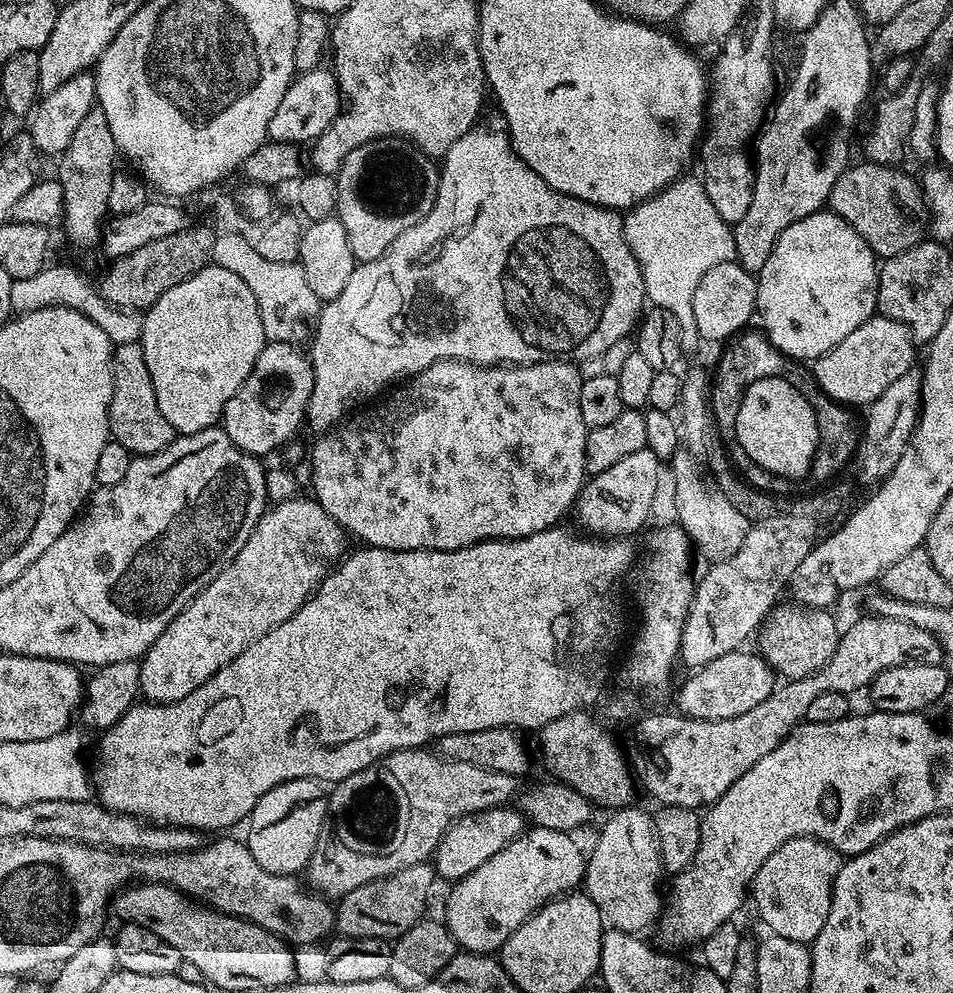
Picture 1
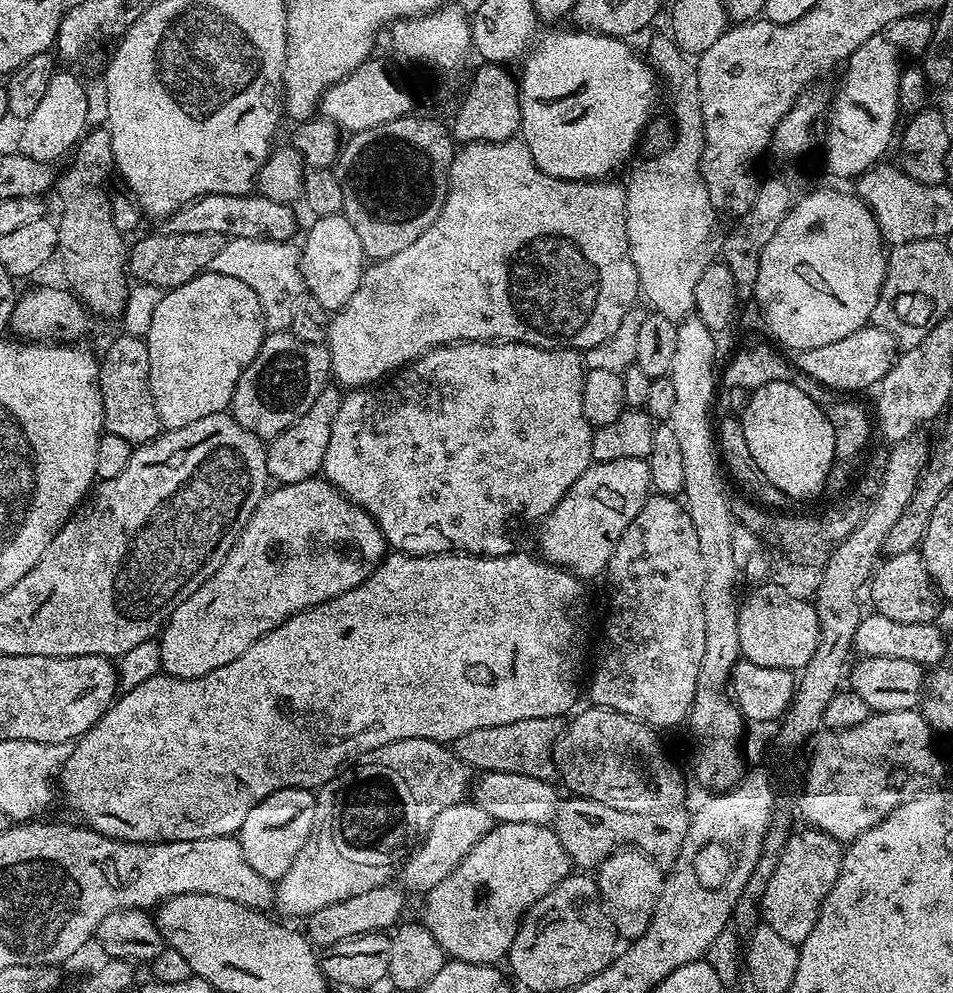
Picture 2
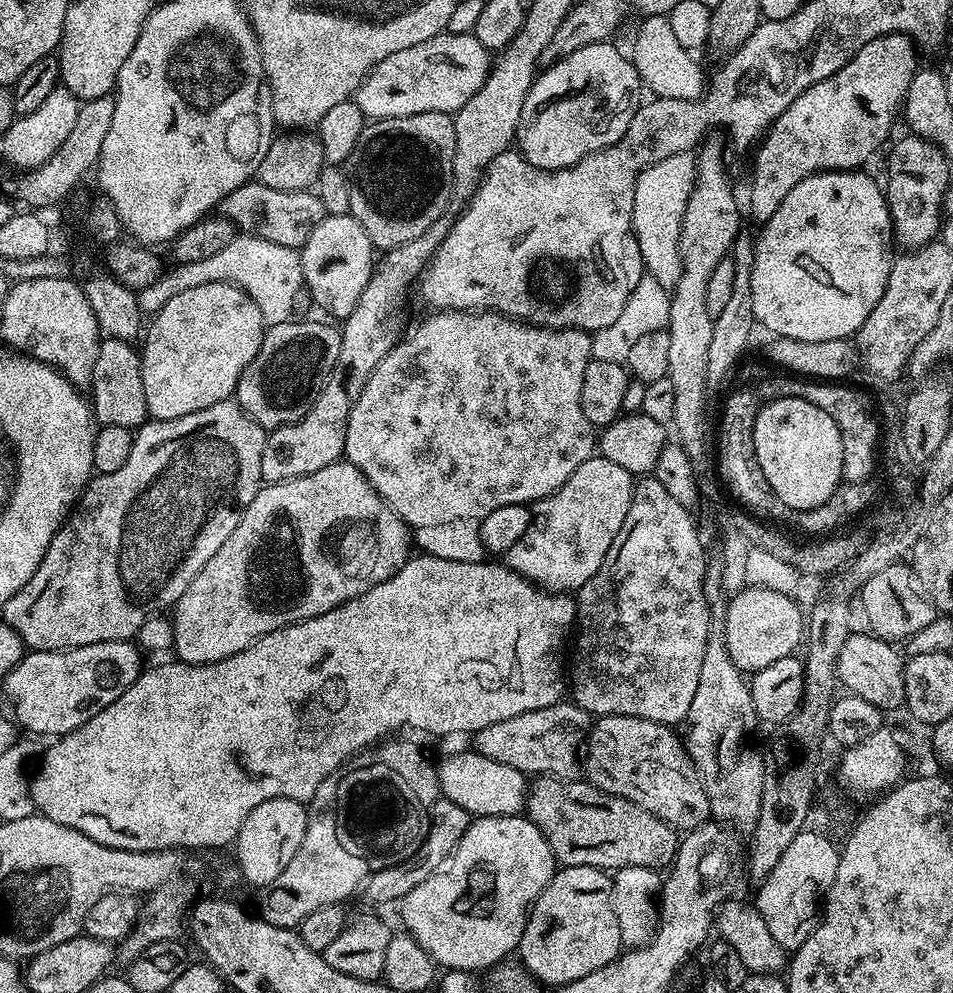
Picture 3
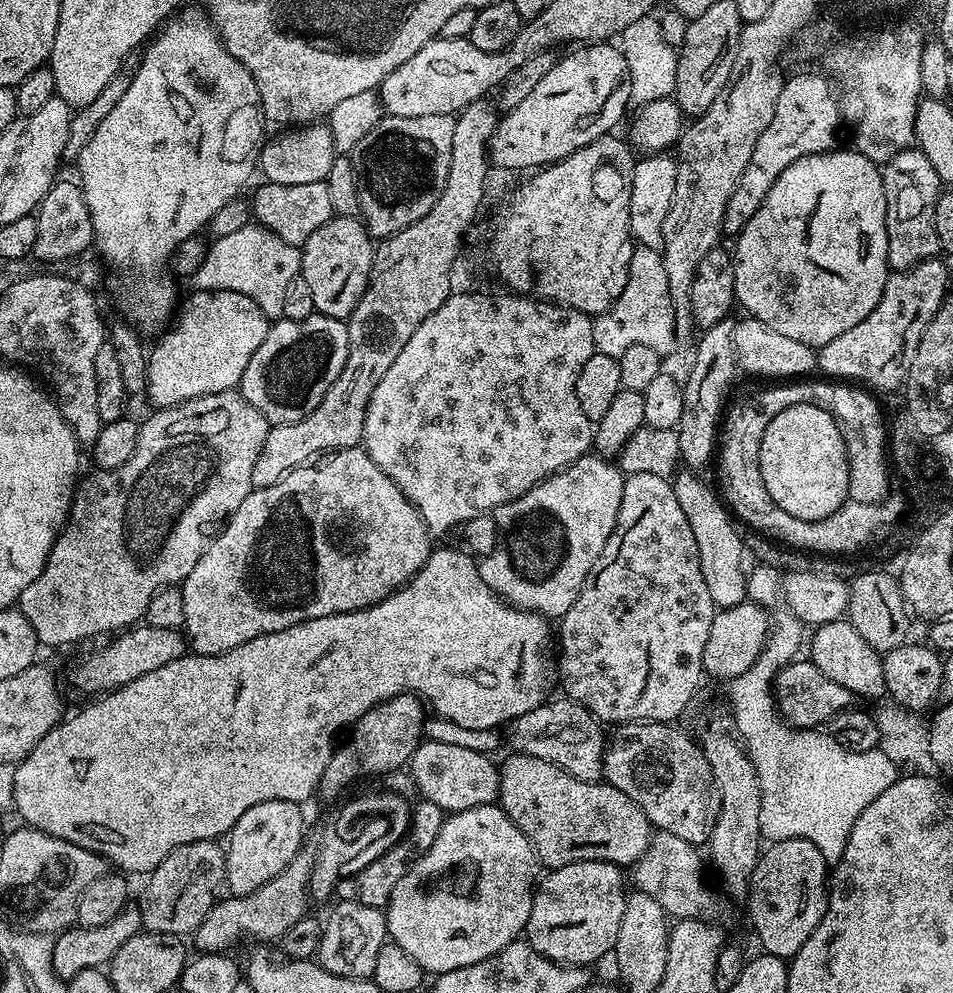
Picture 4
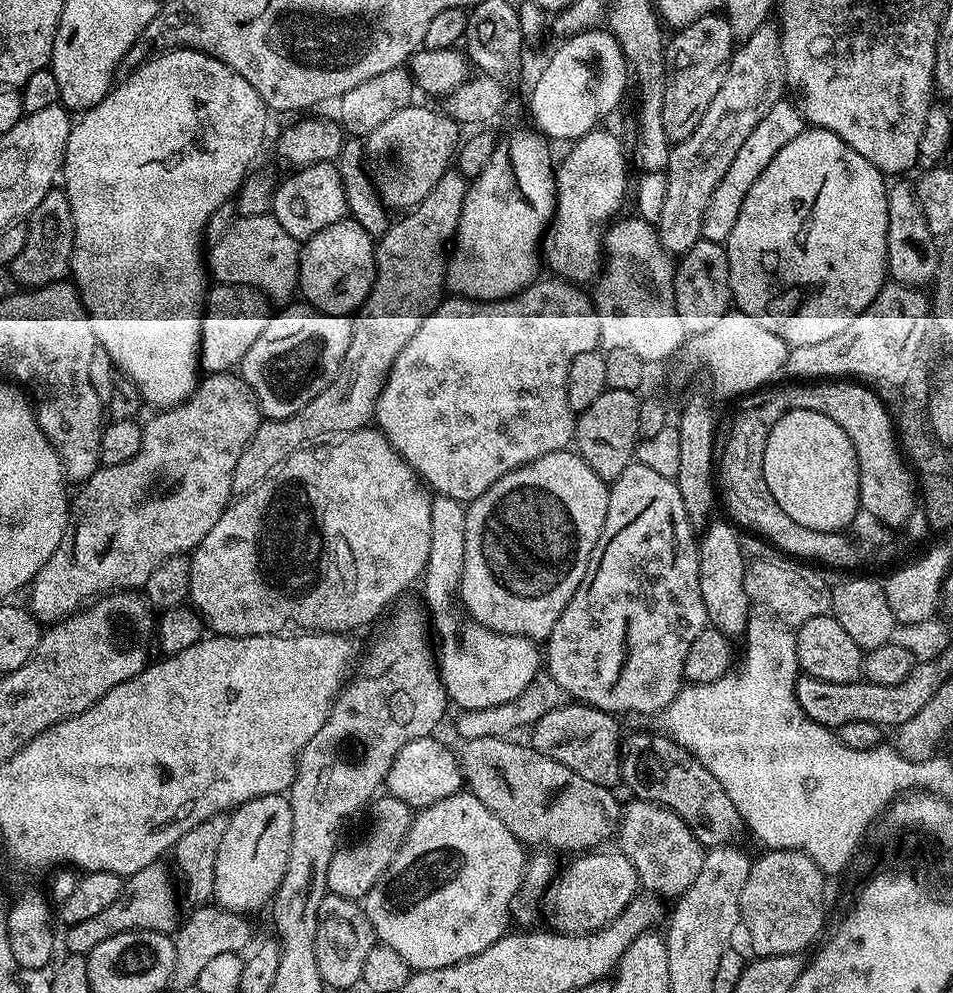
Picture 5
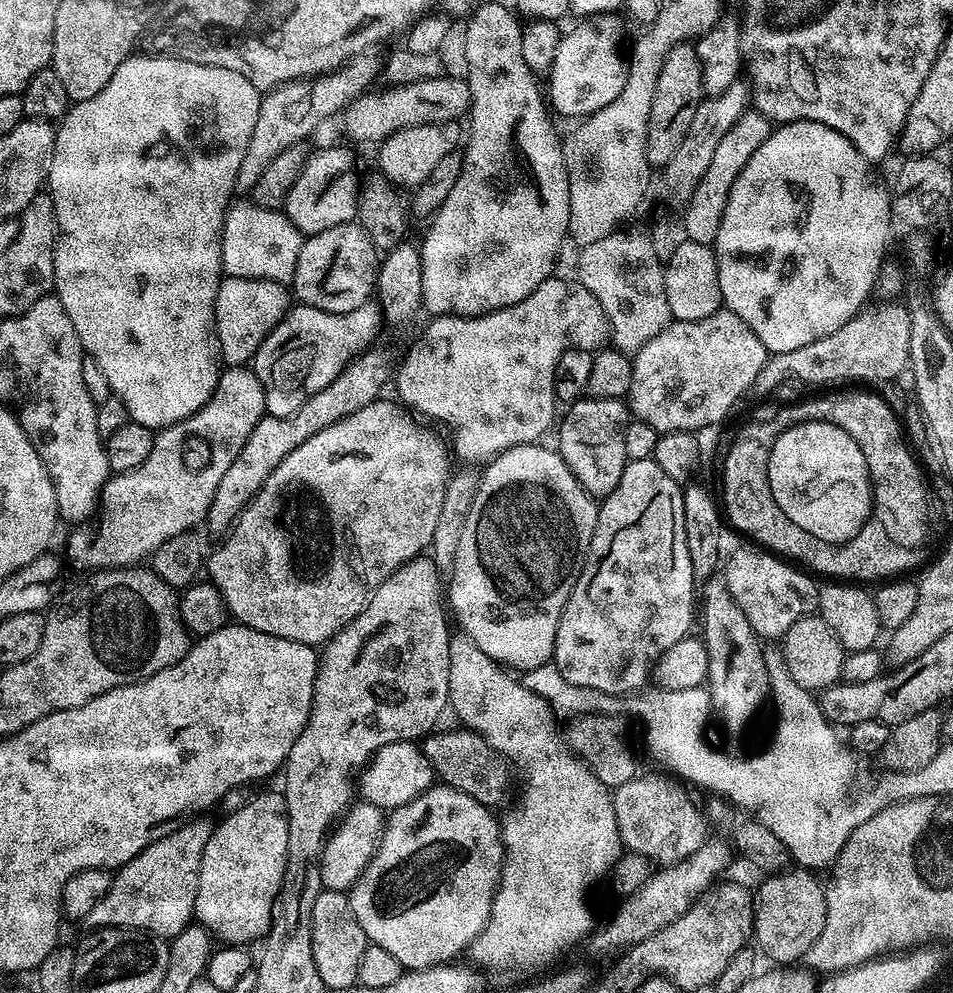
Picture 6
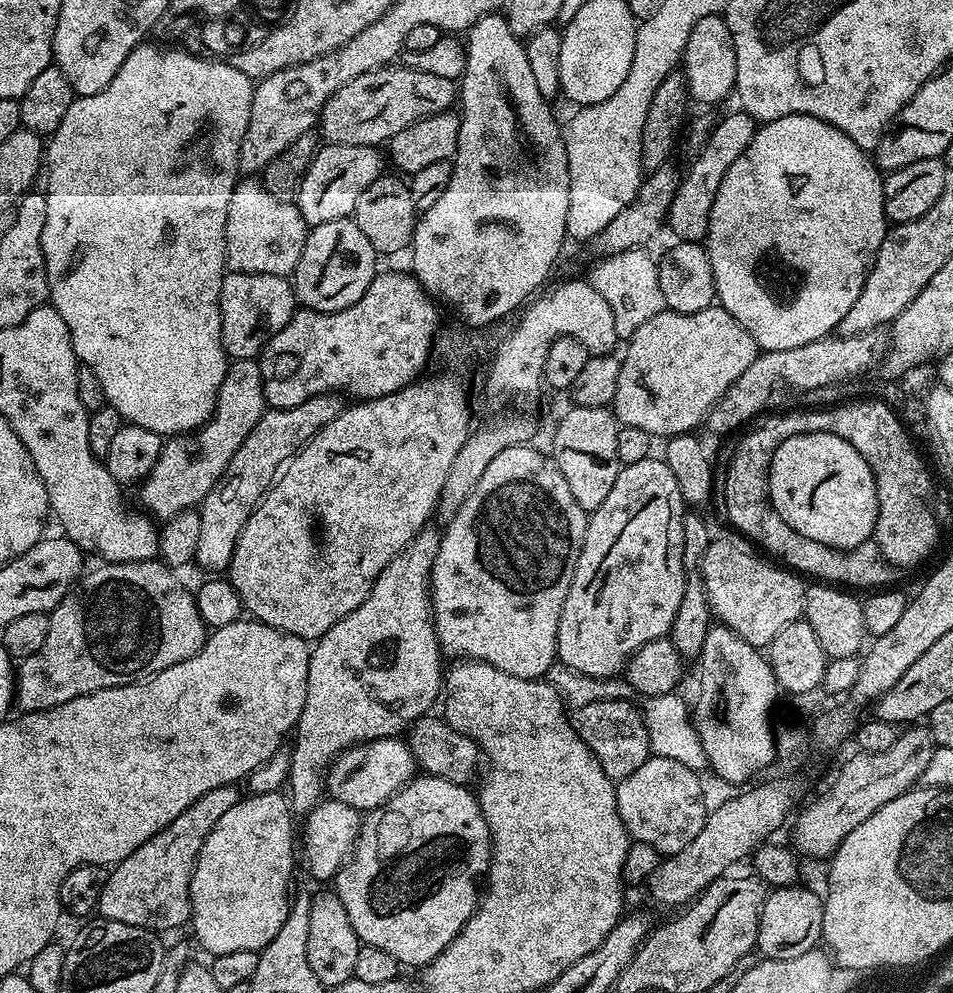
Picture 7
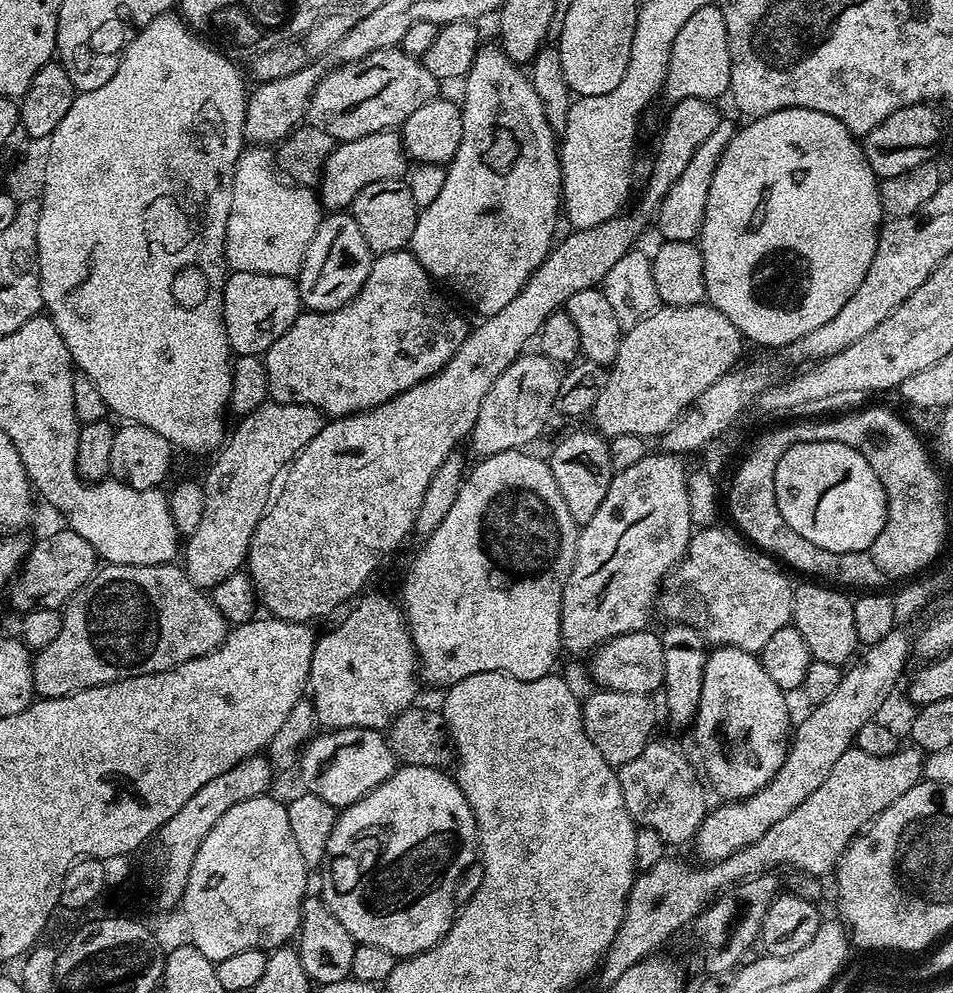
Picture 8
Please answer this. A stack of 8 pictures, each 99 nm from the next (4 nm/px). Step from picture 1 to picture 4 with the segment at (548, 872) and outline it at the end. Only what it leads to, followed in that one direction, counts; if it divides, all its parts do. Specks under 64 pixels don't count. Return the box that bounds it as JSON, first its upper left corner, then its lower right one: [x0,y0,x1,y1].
[386,803,538,974]

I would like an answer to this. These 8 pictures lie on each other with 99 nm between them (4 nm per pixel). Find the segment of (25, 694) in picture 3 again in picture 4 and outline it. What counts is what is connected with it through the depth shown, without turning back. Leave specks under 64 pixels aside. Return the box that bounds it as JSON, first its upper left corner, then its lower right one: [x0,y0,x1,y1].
[72,623,190,698]

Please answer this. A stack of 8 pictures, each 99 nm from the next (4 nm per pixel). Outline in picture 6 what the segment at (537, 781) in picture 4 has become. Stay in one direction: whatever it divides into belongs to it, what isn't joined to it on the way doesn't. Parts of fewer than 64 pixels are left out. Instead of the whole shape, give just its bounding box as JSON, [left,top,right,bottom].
[422,730,512,806]

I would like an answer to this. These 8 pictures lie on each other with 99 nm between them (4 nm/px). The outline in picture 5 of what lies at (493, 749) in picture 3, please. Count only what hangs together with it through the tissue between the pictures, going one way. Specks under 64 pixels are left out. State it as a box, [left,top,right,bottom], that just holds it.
[534,702,622,789]

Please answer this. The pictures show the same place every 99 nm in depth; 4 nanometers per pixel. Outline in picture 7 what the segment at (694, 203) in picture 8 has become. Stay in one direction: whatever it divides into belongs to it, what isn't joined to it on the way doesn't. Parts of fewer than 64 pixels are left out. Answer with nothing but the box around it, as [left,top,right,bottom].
[667,110,758,242]

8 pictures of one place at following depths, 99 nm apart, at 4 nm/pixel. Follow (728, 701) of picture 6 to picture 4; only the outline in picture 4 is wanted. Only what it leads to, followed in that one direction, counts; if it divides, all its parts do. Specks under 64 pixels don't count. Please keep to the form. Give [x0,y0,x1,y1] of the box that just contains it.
[670,470,747,609]

